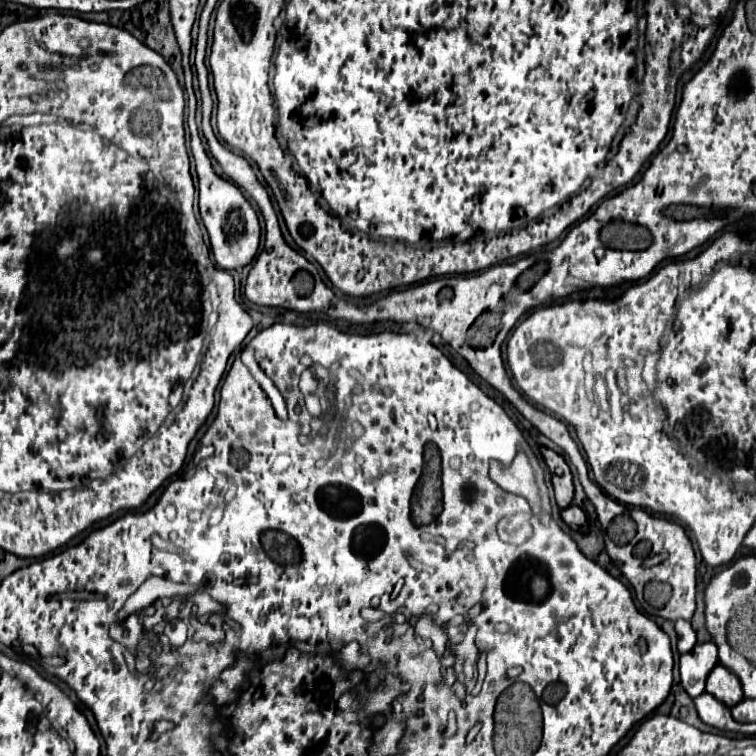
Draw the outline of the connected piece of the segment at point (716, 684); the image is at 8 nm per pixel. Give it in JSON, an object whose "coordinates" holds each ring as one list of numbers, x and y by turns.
{"coordinates":[[716,665,712,669,712,673,706,681,706,691,728,707,734,707,738,701,744,699,742,683,738,681,738,677,732,671,728,671,722,665]]}

